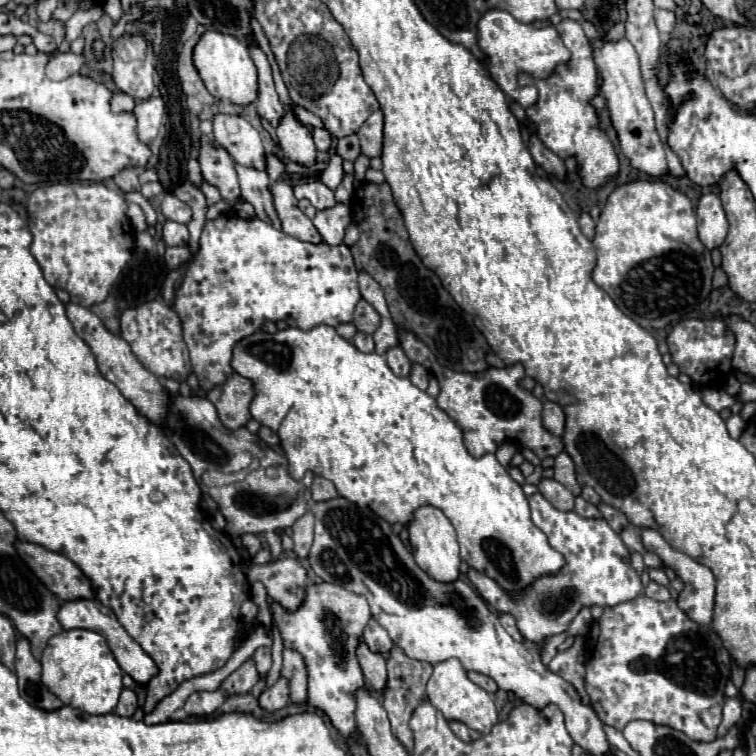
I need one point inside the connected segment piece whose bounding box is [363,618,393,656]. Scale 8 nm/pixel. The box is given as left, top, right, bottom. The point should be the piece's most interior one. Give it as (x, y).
(377, 638)

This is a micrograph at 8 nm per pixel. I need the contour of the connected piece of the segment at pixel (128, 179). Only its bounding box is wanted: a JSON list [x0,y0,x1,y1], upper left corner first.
[113,168,141,192]

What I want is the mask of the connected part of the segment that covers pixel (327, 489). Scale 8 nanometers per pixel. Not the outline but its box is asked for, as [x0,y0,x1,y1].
[311,476,337,502]

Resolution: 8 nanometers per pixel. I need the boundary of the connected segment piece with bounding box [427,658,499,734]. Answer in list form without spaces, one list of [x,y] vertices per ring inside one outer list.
[[[449,658],[445,662],[435,664],[435,670],[427,684],[427,698],[437,710],[443,712],[443,716],[447,720],[459,720],[481,734],[489,734],[493,724],[499,720],[499,712],[495,708],[493,694],[489,694],[487,690],[483,690],[481,686],[471,682],[465,668],[461,666],[461,662],[457,658]]]

